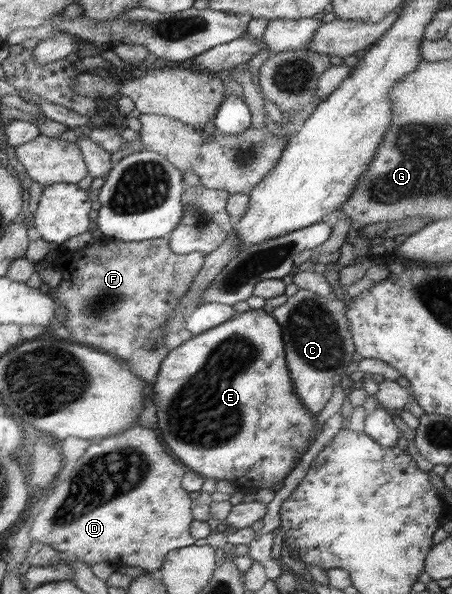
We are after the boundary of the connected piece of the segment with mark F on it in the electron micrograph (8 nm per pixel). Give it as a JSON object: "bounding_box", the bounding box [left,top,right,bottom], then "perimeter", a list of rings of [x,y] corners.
{"bounding_box":[50,236,204,362],"perimeter":[[[102,236],[80,250],[61,249],[56,260],[52,260],[50,264],[60,273],[56,298],[59,304],[66,308],[66,316],[59,324],[70,332],[70,338],[74,342],[100,348],[104,353],[126,362],[134,350],[146,347],[151,342],[151,334],[160,328],[160,325],[165,324],[180,298],[187,294],[189,285],[203,262],[204,255],[199,252],[174,254],[169,249],[167,237],[124,242]]]}

